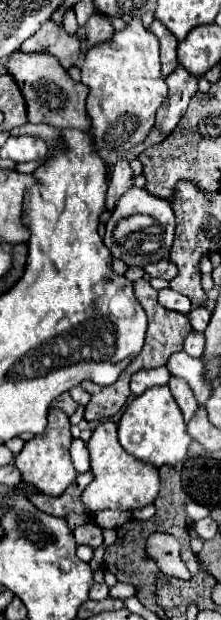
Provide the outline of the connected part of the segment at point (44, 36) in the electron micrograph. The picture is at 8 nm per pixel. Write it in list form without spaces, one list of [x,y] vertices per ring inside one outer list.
[[[48,20],[40,26],[40,30],[32,38],[28,38],[22,44],[22,52],[50,54],[62,64],[62,68],[68,70],[80,58],[80,44],[82,40],[76,34],[66,34],[64,28],[58,28],[56,24],[50,24]]]

